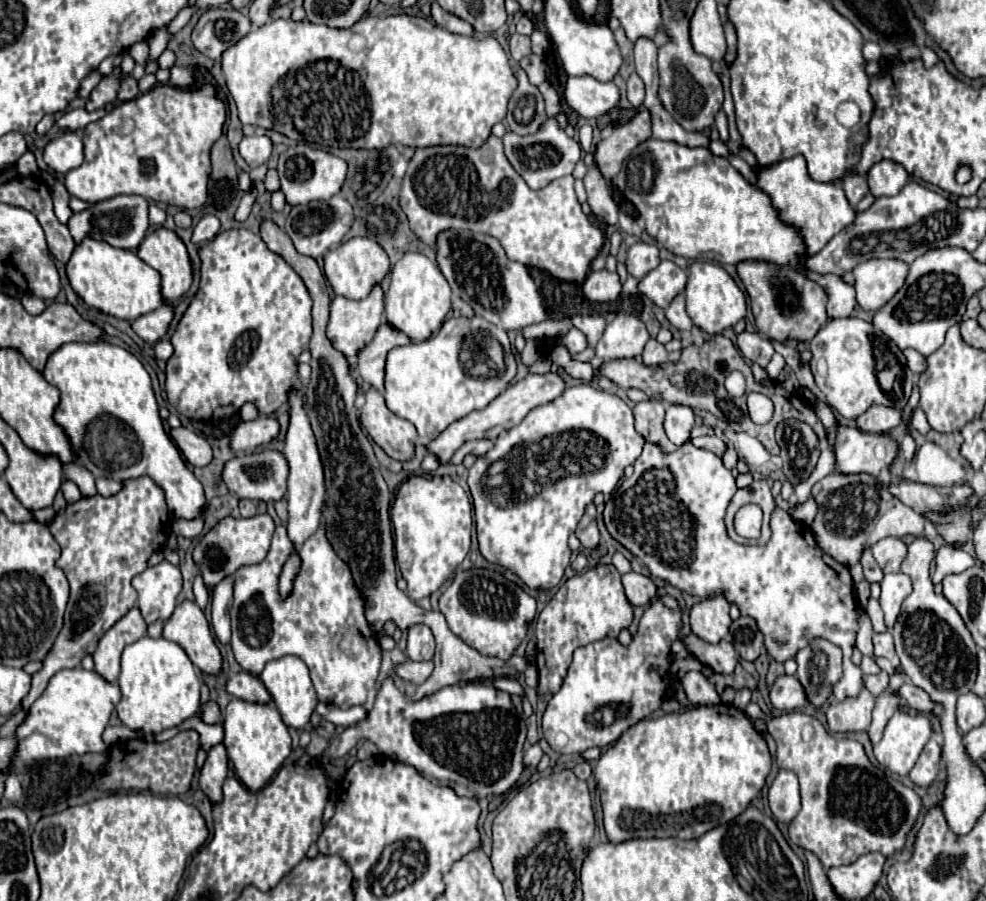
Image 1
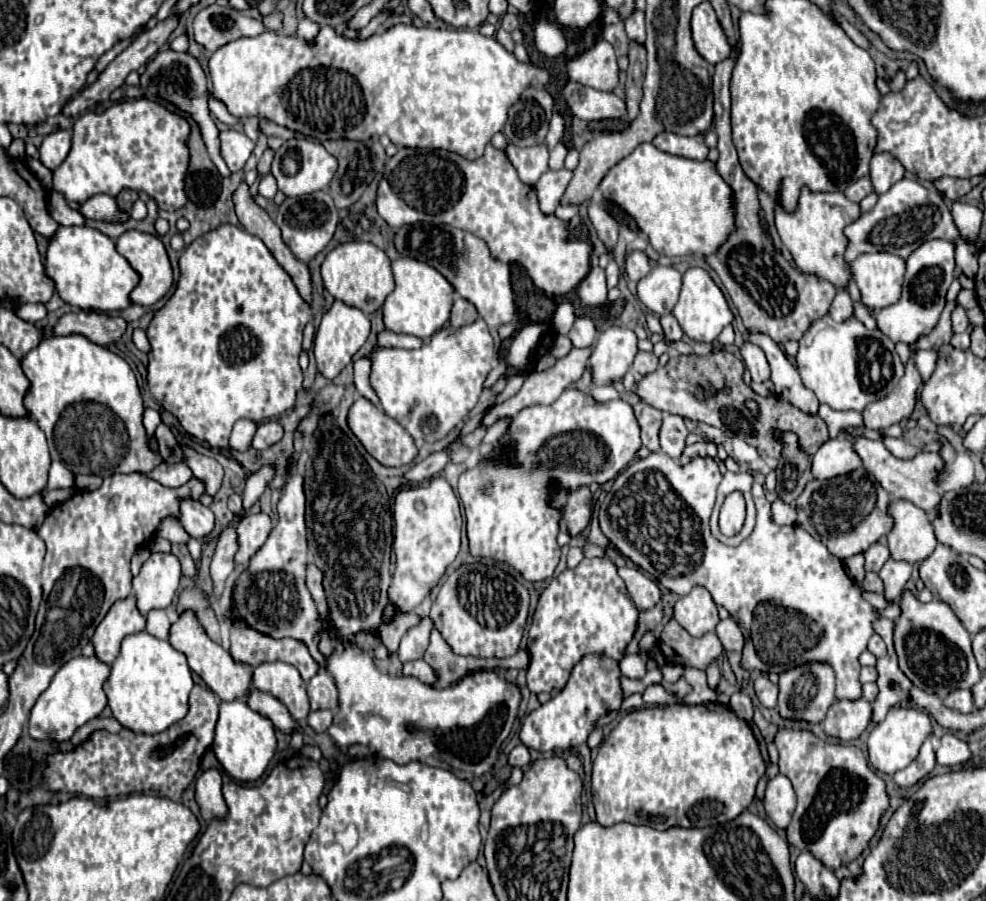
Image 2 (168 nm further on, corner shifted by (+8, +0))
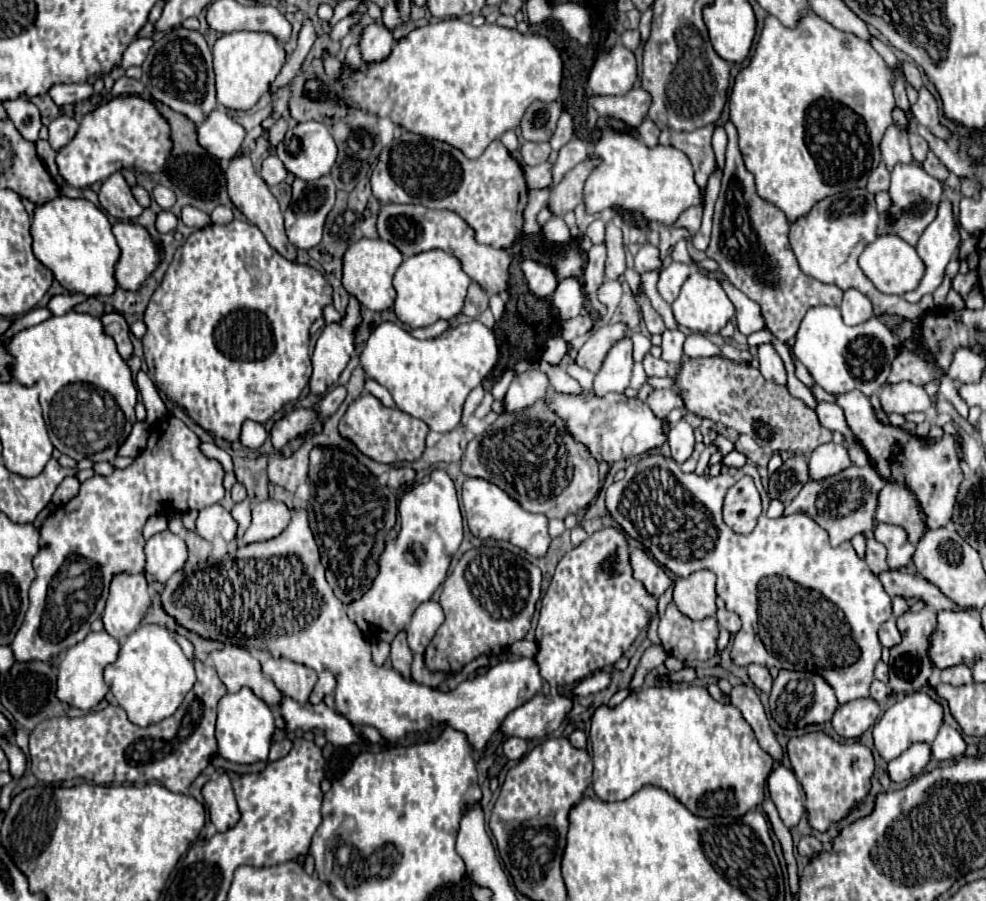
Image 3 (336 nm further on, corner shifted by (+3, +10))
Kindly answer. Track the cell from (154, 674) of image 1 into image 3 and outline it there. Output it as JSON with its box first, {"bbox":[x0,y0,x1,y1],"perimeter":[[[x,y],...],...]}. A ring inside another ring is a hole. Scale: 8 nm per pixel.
{"bbox":[104,624,196,726],"perimeter":[[[144,624],[120,646],[116,662],[108,664],[104,670],[104,680],[116,702],[126,710],[130,722],[150,726],[162,722],[178,710],[184,696],[196,682],[196,672],[194,664],[184,656],[182,648],[164,626]]]}

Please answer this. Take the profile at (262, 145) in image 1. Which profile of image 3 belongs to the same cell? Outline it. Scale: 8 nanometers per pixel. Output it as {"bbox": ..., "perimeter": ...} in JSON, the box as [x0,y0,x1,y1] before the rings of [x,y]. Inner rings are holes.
{"bbox":[198,106,246,162],"perimeter":[[[222,106],[198,126],[198,142],[222,162],[230,162],[240,152],[244,138],[246,130]]]}

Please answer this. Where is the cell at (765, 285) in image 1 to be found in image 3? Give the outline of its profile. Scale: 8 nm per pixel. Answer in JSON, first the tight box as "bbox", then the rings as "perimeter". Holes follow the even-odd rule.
{"bbox":[706,120,844,342],"perimeter":[[[728,120],[724,128],[728,134],[726,166],[720,196],[714,208],[712,240],[706,248],[706,256],[718,264],[718,270],[734,288],[760,304],[770,332],[778,340],[786,342],[796,336],[800,322],[810,308],[820,304],[840,306],[844,292],[834,284],[822,284],[800,270],[798,260],[788,244],[788,220],[784,212],[758,196],[754,176],[746,170],[738,148],[736,126]]]}

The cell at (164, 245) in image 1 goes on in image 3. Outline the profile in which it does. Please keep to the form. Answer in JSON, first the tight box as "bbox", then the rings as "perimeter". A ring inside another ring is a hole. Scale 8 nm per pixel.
{"bbox":[112,222,164,292],"perimeter":[[[116,222],[112,232],[122,250],[116,266],[116,282],[120,288],[136,292],[158,270],[164,250],[148,230],[136,222]]]}

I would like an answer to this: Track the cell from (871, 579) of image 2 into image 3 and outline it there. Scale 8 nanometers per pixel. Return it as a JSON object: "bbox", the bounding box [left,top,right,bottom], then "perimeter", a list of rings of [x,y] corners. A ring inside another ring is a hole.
{"bbox":[878,570,958,610],"perimeter":[[[886,570],[886,572],[880,572],[878,578],[884,584],[884,590],[892,598],[894,596],[920,598],[934,610],[958,610],[958,606],[950,602],[950,598],[946,598],[932,582],[928,582],[922,576],[912,576],[900,570]]]}

